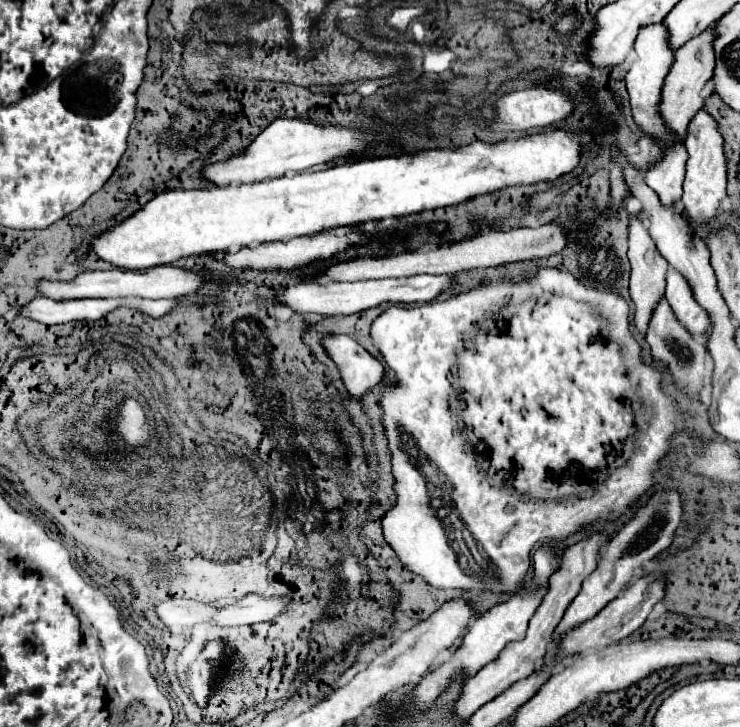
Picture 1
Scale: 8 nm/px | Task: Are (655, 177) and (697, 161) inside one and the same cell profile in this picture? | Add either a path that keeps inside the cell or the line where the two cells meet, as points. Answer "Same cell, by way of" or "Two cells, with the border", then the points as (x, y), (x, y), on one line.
Two cells, with the border (681, 206), (681, 195), (683, 192), (682, 186), (685, 178), (685, 161), (687, 160), (685, 143)

